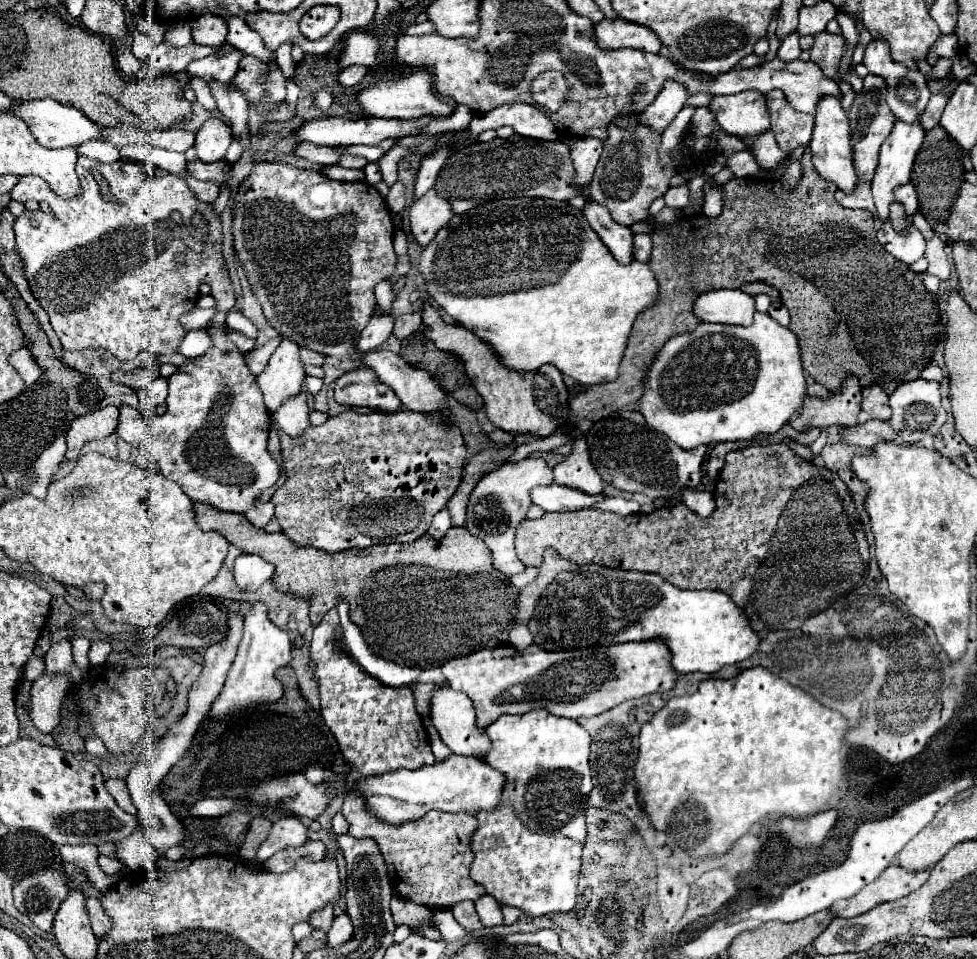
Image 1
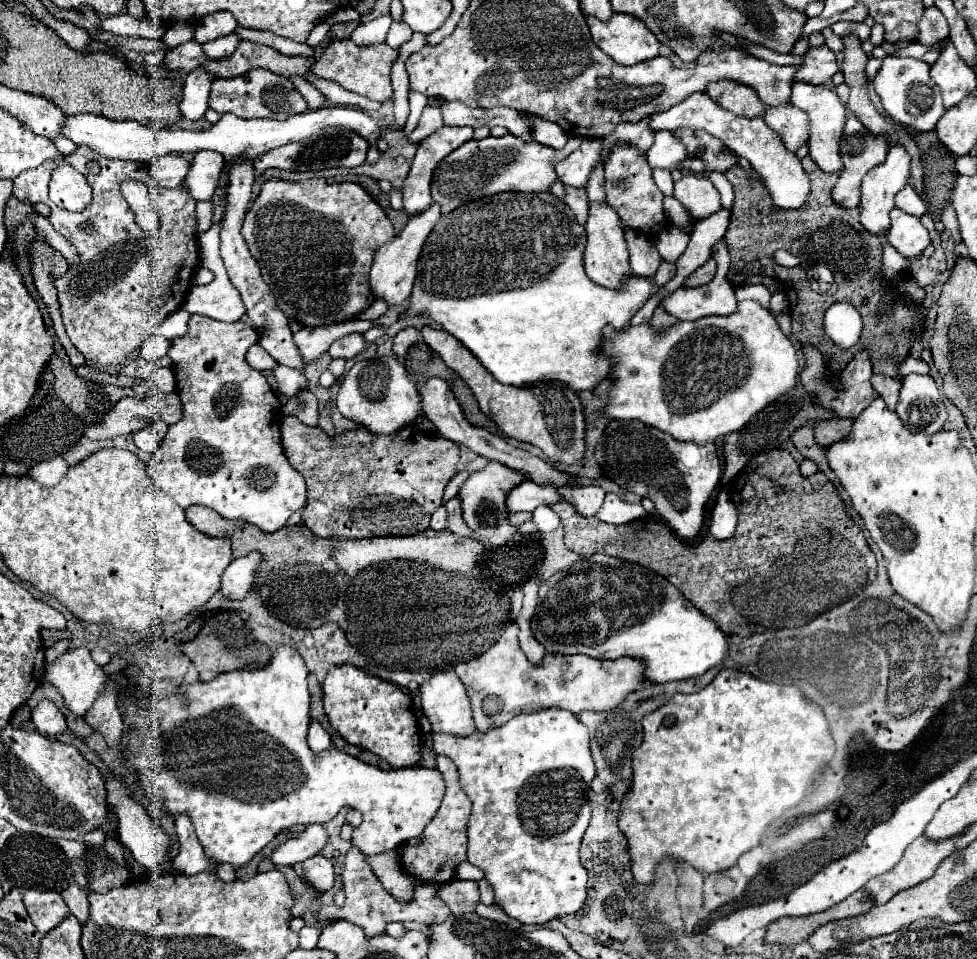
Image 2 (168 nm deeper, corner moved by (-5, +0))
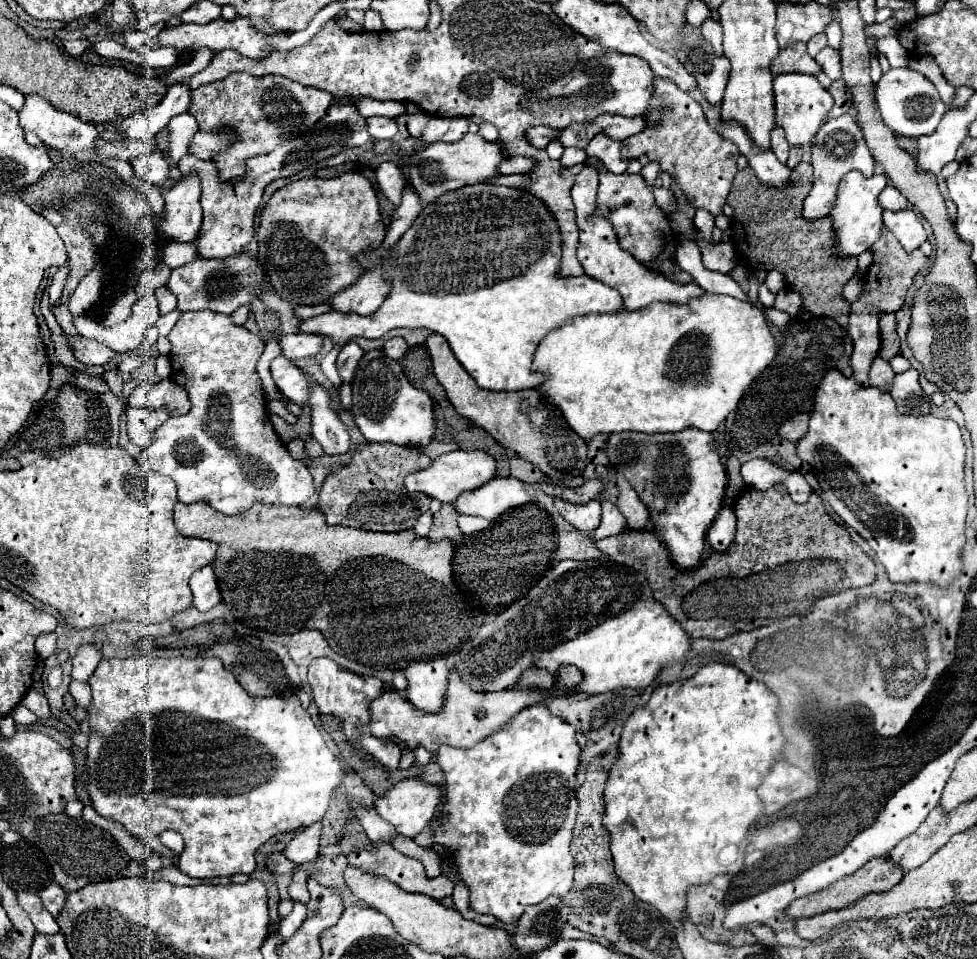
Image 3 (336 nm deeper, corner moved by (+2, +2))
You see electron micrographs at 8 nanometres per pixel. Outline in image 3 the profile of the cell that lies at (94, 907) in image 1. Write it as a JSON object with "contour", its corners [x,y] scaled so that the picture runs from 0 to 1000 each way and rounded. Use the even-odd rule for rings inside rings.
{"contour":[[[51,921],[49,925],[45,925],[39,933],[43,937],[45,948],[51,950],[55,956],[63,950],[63,946],[68,942],[68,929],[61,923],[57,923],[57,921]]]}

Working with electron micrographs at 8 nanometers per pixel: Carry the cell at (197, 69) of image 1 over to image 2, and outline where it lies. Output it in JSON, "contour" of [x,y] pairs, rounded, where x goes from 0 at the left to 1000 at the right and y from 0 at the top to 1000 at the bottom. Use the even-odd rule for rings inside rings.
{"contour":[[[208,72],[193,74],[187,89],[187,105],[183,109],[185,120],[189,124],[206,124],[210,120],[212,116],[210,109],[212,109],[218,84],[220,84],[220,78],[216,78],[216,74],[214,76]]]}

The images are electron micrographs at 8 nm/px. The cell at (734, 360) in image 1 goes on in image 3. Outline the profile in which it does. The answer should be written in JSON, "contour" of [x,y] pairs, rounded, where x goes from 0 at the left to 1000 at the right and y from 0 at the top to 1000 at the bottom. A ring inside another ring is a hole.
{"contour":[[[723,306],[721,310],[710,310],[708,314],[702,314],[702,318],[692,318],[692,316],[678,316],[671,314],[659,322],[653,324],[643,324],[635,322],[635,326],[604,326],[600,331],[588,331],[583,337],[565,343],[551,360],[545,387],[551,387],[559,391],[559,397],[555,397],[549,406],[553,408],[555,416],[569,424],[579,441],[585,445],[588,452],[592,452],[596,458],[604,460],[612,452],[637,452],[637,449],[653,449],[653,452],[688,452],[688,449],[698,449],[702,445],[712,445],[719,449],[731,449],[747,429],[753,426],[755,418],[759,416],[762,408],[768,404],[768,399],[790,379],[794,370],[794,358],[792,351],[784,339],[784,333],[780,324],[776,324],[772,318],[755,314],[745,308],[727,308]]]}

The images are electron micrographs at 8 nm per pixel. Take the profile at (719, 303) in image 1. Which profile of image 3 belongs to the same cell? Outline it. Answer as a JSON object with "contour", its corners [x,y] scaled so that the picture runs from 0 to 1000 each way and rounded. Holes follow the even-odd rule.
{"contour":[[[598,172],[598,176],[590,182],[588,195],[585,195],[585,210],[590,216],[590,230],[594,239],[594,255],[592,255],[592,270],[598,278],[598,285],[626,297],[628,301],[635,303],[639,312],[641,322],[657,322],[669,314],[692,314],[692,316],[702,316],[708,310],[721,308],[719,299],[712,295],[706,297],[696,297],[690,293],[684,293],[680,287],[661,281],[657,274],[653,274],[647,266],[643,266],[639,260],[635,260],[628,237],[622,228],[610,226],[610,201],[612,201],[612,178],[610,174]]]}

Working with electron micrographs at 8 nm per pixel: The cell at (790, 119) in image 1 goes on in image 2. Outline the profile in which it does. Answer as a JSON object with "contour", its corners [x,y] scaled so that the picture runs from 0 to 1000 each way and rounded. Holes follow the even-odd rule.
{"contour":[[[812,109],[787,112],[783,116],[781,124],[789,135],[793,135],[799,141],[806,157],[816,157],[820,151],[826,149],[830,128],[828,128],[824,116],[818,116]]]}

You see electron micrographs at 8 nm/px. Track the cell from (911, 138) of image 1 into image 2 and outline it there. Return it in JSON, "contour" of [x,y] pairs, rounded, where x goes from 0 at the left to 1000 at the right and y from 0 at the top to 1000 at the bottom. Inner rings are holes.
{"contour":[[[916,149],[916,151],[912,151],[908,166],[885,182],[885,187],[881,191],[881,226],[879,226],[879,230],[889,243],[900,245],[910,239],[910,235],[912,235],[910,220],[916,216],[916,203],[930,191],[930,178],[932,178],[932,164],[924,151]]]}

